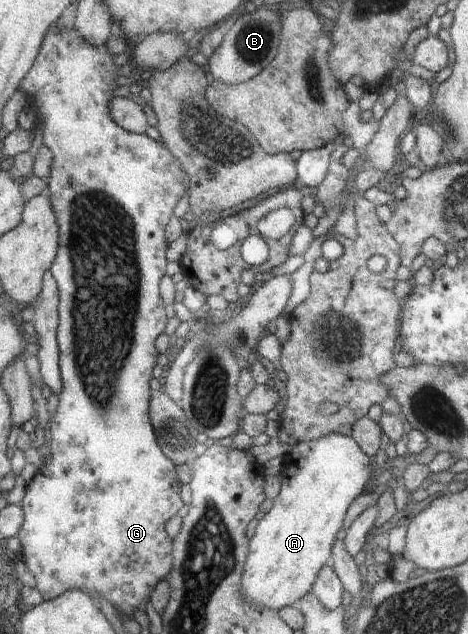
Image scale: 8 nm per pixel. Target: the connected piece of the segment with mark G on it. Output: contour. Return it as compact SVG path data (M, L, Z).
M54 23L48 31L45 41L41 46L40 53L33 63L26 78L22 81L22 89L26 92L26 101L39 116L39 123L44 123L43 143L50 149L53 155L50 175L47 186L51 191L49 199L52 201L53 210L56 212L57 226L60 228L60 242L57 249L57 257L49 272L54 276L59 291L59 304L57 314L59 322L57 325L57 342L59 345L59 370L63 388L59 391L59 405L52 421L50 441L52 461L50 464L42 465L34 475L34 479L26 487L26 493L21 501L25 511L25 523L21 533L16 537L20 539L23 560L30 573L35 577L36 587L43 594L43 601L48 601L64 594L69 589L79 589L94 598L106 597L121 612L133 617L134 607L144 609L144 601L150 597L150 591L154 585L168 577L173 569L172 565L172 539L166 535L164 525L166 521L176 515L182 507L180 501L181 483L176 475L176 465L161 450L156 441L154 429L150 425L150 377L152 369L156 365L156 351L154 341L160 337L166 325L166 311L164 303L160 299L159 283L166 271L166 241L164 241L164 227L168 225L172 217L172 209L176 203L188 194L191 183L188 183L188 174L180 165L180 160L168 151L163 142L157 142L147 134L135 134L126 131L113 120L109 103L114 96L114 78L118 75L120 67L114 65L118 55L113 55L105 45L90 45L82 36L73 29L67 29Z

